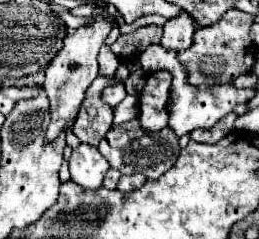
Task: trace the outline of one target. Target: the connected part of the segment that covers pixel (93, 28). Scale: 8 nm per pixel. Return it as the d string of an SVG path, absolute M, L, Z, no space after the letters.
M93 17L91 23L77 27L75 31L67 33L63 41L63 49L55 55L55 59L49 63L45 73L45 89L51 99L51 123L47 127L45 139L51 141L59 135L63 127L69 127L71 121L77 117L77 109L81 107L81 101L85 99L85 89L93 83L93 79L99 75L97 67L97 55L105 41L105 37L111 33L115 25L115 19L107 17Z

